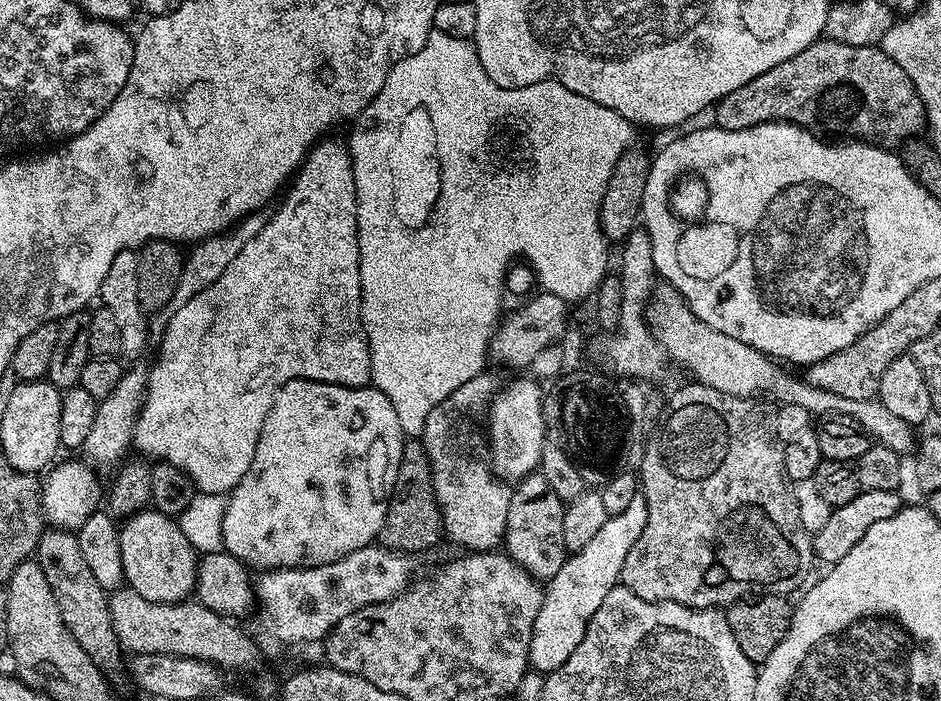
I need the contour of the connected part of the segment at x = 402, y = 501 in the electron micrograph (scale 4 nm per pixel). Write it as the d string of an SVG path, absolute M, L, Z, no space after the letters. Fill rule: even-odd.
M405 439L402 462L398 462L398 478L394 478L394 490L388 499L386 518L382 522L378 540L383 547L401 554L424 552L442 540L440 511L434 498L430 462L419 439Z

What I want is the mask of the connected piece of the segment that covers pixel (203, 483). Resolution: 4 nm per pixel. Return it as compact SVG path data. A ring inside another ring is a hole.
M321 139L312 145L309 153L304 158L303 164L300 165L295 173L294 179L291 181L290 187L283 193L282 199L279 201L280 209L276 213L268 216L266 226L262 226L262 230L258 230L258 234L254 238L250 238L250 242L246 242L246 246L242 246L242 250L235 256L234 262L230 262L230 266L226 266L226 270L222 270L222 278L215 280L210 286L206 286L206 290L202 290L198 294L194 294L194 298L190 298L186 303L179 305L175 309L176 313L167 319L165 328L160 340L160 353L156 356L156 365L151 365L148 373L148 389L144 395L144 405L140 408L140 413L136 419L134 429L134 448L140 452L139 455L144 458L153 456L151 459L156 462L173 464L178 466L178 470L182 470L192 479L193 485L199 491L208 492L212 497L219 497L219 492L223 494L231 493L233 488L238 486L238 482L242 482L242 478L246 474L246 470L250 470L250 462L254 462L254 450L258 446L258 438L262 434L262 426L266 422L266 414L270 414L270 406L272 405L272 397L276 395L283 384L291 380L317 380L323 384L337 384L338 386L346 386L347 388L363 388L371 381L372 371L370 370L370 346L366 338L366 330L362 322L362 314L360 313L360 255L358 254L358 222L356 221L356 191L354 190L354 170L352 169L352 155L348 152L347 147L343 143L340 144L336 140Z

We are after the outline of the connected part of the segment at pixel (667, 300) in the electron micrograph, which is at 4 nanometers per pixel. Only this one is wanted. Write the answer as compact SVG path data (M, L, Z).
M667 282L661 283L655 289L654 298L648 301L646 319L653 336L664 349L667 359L677 360L682 367L696 375L693 377L699 383L705 384L708 388L722 390L722 394L745 398L756 398L759 397L759 392L769 392L776 402L806 406L806 410L813 414L825 412L850 414L850 418L858 418L858 422L862 422L862 426L873 441L901 454L913 451L913 425L892 414L886 406L880 404L879 399L842 398L838 394L830 394L830 390L822 390L818 386L809 384L807 379L800 377L799 380L796 376L787 376L780 369L783 367L771 356L765 356L764 353L746 346L746 342L738 342L738 338L730 338L730 334L722 334L706 322L697 320L694 313L688 309L688 303L683 296Z

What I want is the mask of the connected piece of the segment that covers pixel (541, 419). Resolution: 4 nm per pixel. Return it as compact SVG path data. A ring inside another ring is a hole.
M535 379L505 383L492 399L486 417L486 439L490 445L490 463L505 482L519 482L540 466L540 455L546 443L546 400L540 396L541 385Z

